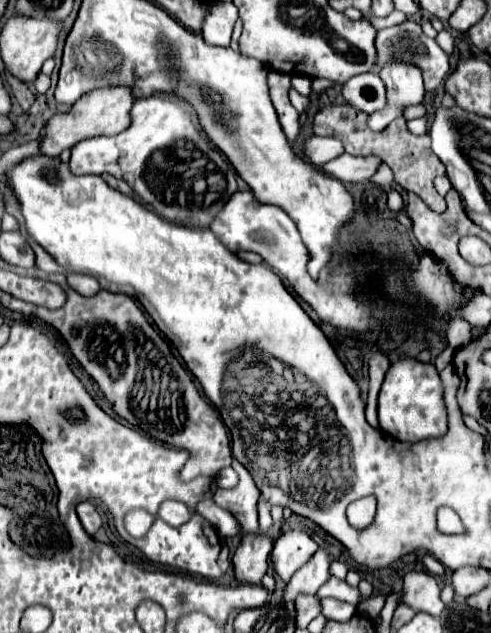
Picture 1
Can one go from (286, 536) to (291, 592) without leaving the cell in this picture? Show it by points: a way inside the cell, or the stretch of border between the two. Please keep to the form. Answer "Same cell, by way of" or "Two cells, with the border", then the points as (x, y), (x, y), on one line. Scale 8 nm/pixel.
Two cells, with the border (285, 584), (291, 580), (291, 577), (300, 569), (300, 566), (305, 565), (307, 561), (311, 560), (311, 557), (317, 552), (321, 544)

